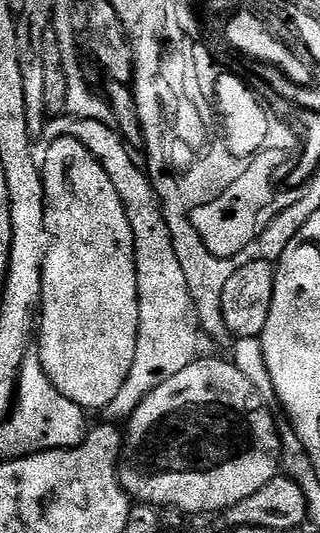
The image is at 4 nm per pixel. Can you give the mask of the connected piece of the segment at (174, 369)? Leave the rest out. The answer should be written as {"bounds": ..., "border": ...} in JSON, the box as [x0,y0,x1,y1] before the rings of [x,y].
{"bounds":[43,117,200,410],"border":[[[53,117],[44,126],[43,140],[51,143],[60,137],[73,137],[102,163],[114,191],[126,207],[126,219],[130,219],[130,231],[134,231],[134,255],[138,279],[138,343],[134,347],[134,363],[130,375],[122,387],[120,397],[128,397],[129,410],[136,409],[150,391],[162,387],[166,379],[178,375],[182,367],[197,360],[196,337],[200,324],[194,311],[194,299],[190,299],[190,287],[186,287],[186,274],[174,255],[174,241],[170,239],[171,226],[166,223],[164,202],[152,185],[152,178],[143,168],[136,166],[133,150],[112,125],[94,119],[77,117]]]}

